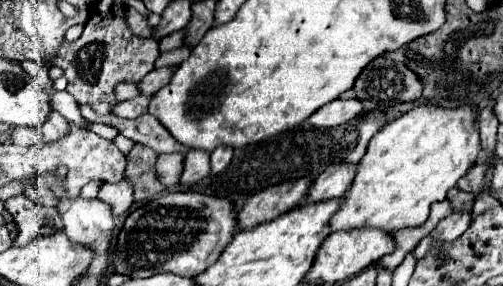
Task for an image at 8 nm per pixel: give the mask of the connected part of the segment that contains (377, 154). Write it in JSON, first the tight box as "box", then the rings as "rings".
{"box":[330,102,480,232],"rings":[[[432,102],[418,104],[386,124],[370,140],[344,204],[330,220],[332,230],[372,226],[396,232],[406,226],[424,224],[430,204],[446,198],[446,192],[476,164],[480,150],[478,108],[474,104],[456,108],[444,108]]]}

